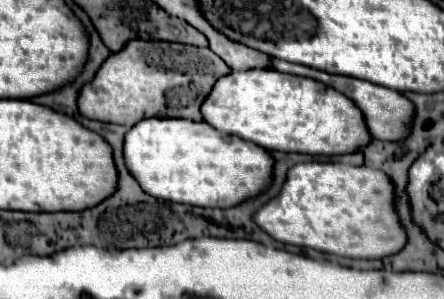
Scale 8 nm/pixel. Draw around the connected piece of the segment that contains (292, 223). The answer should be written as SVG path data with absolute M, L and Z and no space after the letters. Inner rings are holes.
M300 163L288 171L288 179L282 187L282 193L264 205L254 221L276 241L310 247L324 253L334 253L352 259L382 259L396 255L406 245L408 237L400 223L400 217L394 207L394 185L392 179L372 167L352 167L344 163Z

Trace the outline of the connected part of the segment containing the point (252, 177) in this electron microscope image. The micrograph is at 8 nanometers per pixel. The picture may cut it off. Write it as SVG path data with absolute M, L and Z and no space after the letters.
M142 119L128 131L124 155L146 193L210 209L230 209L264 193L272 183L274 171L270 151L240 137L220 133L206 121L190 119Z

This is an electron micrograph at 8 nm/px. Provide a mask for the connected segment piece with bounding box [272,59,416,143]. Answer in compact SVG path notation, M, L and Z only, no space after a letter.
M272 59L272 67L276 71L280 71L280 73L292 73L292 75L302 75L302 77L310 77L310 79L322 81L324 85L328 85L332 89L338 89L340 93L348 95L362 109L362 113L366 117L366 123L368 123L368 129L374 135L374 139L400 143L402 139L406 139L410 135L410 127L414 125L414 111L416 111L416 107L414 107L414 103L410 99L406 99L402 93L398 93L394 89L386 89L386 87L374 85L370 81L354 79L354 77L330 75L330 73L324 73L324 71L318 71L318 69L312 69L312 67L306 67L306 65L296 65L296 63L278 61L278 59Z

